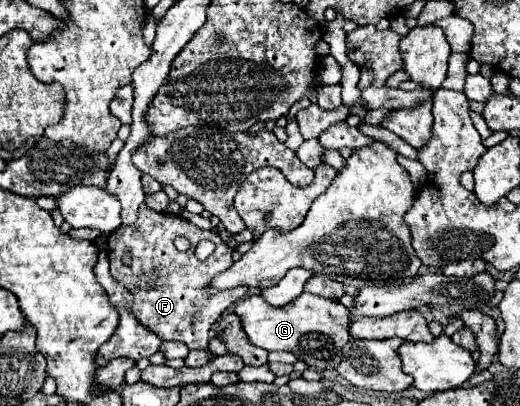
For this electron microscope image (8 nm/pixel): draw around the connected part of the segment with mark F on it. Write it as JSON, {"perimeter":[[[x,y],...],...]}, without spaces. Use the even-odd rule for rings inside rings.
{"perimeter":[[[147,205],[139,207],[139,217],[133,225],[119,229],[119,235],[107,237],[107,251],[111,261],[111,277],[123,283],[125,289],[129,289],[133,295],[133,317],[163,341],[181,341],[189,349],[207,351],[211,325],[231,303],[243,299],[247,293],[247,287],[235,287],[227,289],[227,293],[219,291],[215,295],[207,295],[205,287],[209,279],[233,265],[233,251],[223,245],[221,237],[213,231],[203,231],[179,215],[155,213]],[[181,235],[191,241],[191,249],[185,253],[177,251],[173,245],[175,237]],[[203,239],[211,239],[215,243],[215,251],[209,259],[199,261],[195,257],[195,247]],[[125,249],[131,249],[133,255],[133,263],[129,267],[125,267],[121,261]]]}

